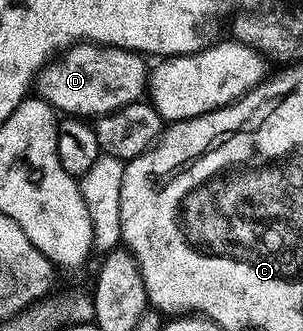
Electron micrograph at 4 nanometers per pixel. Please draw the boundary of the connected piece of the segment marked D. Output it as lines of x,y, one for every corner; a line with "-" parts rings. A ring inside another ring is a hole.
87,41
73,43
37,75
34,87
39,98
45,99
65,116
109,115
145,98
150,67
144,63
147,63
145,56
123,51
120,47
102,47

